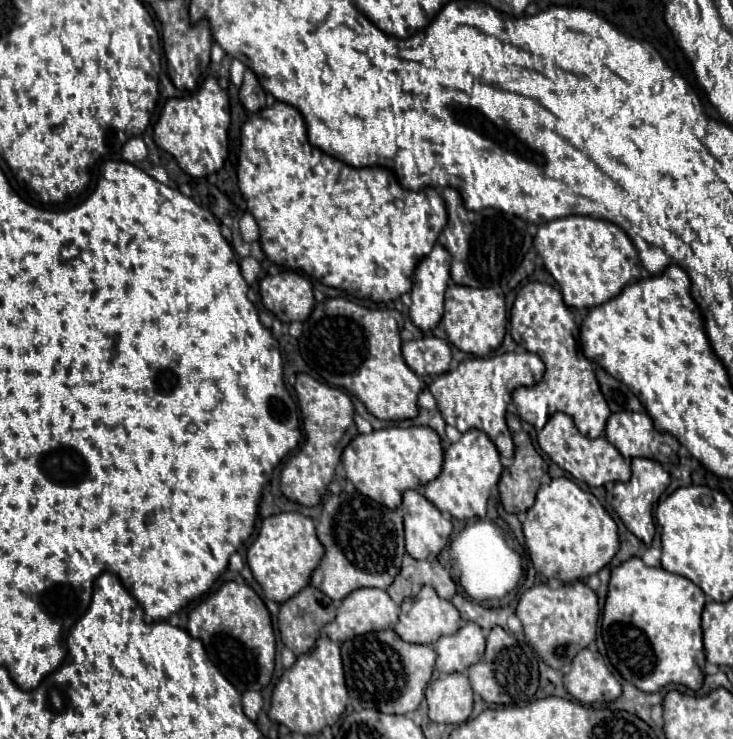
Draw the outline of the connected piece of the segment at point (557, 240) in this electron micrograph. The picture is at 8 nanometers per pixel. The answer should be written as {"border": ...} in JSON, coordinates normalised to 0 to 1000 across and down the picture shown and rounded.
{"border":[[[779,291],[749,299],[730,318],[730,337],[741,348],[746,367],[760,380],[776,415],[812,415],[839,402],[853,386],[874,375],[872,345],[855,315],[839,302]]]}

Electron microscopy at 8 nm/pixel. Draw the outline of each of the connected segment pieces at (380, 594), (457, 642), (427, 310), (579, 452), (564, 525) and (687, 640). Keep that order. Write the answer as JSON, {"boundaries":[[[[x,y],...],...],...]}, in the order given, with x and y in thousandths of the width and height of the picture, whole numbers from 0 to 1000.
{"boundaries":[[[[487,797],[484,802],[473,805],[465,813],[465,821],[460,824],[457,840],[446,843],[441,848],[441,854],[449,859],[452,867],[471,870],[471,867],[484,865],[490,859],[536,851],[542,846],[542,835],[544,835],[544,819],[539,819],[533,813],[533,808],[528,805],[528,800],[523,800],[523,797]]],[[[637,843],[621,859],[599,862],[593,881],[596,905],[602,911],[629,911],[656,894],[662,884],[662,862],[653,846]]],[[[593,332],[566,364],[558,426],[577,451],[591,448],[604,429],[604,399],[613,383],[613,364],[615,348],[604,332]]],[[[757,559],[749,564],[746,575],[741,578],[741,583],[733,591],[733,599],[752,618],[754,627],[760,627],[768,637],[779,640],[787,651],[795,651],[804,659],[820,659],[820,656],[842,654],[842,651],[853,654],[861,645],[858,621],[850,621],[847,613],[825,591],[804,594],[804,591],[793,589],[784,581],[782,567],[774,564],[771,559]]],[[[763,645],[738,656],[730,683],[714,708],[724,762],[746,783],[782,789],[817,775],[844,746],[842,710],[814,673],[790,662],[779,648]]],[[[864,754],[834,773],[831,805],[823,824],[820,857],[828,873],[828,889],[834,900],[847,911],[853,922],[861,922],[880,938],[899,935],[905,927],[924,924],[954,935],[962,919],[962,878],[956,862],[956,827],[962,819],[959,800],[937,781],[907,773],[905,767],[883,767],[874,756]]]]}

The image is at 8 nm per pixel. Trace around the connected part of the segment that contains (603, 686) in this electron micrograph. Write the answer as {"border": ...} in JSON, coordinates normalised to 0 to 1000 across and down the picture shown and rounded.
{"border":[[[793,878],[779,908],[768,919],[771,932],[793,951],[834,951],[847,943],[850,930],[828,905],[814,878]]]}

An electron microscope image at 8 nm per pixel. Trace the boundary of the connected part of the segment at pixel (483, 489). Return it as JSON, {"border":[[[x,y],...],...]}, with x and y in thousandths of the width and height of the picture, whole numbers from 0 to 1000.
{"border":[[[643,581],[632,586],[632,591],[607,610],[604,637],[596,648],[580,656],[580,673],[599,691],[607,691],[621,702],[629,702],[629,705],[637,705],[645,700],[659,702],[664,694],[664,678],[667,678],[670,662],[678,656],[683,640],[686,640],[686,629],[683,629],[678,605],[670,599],[670,594],[659,583]]]}

